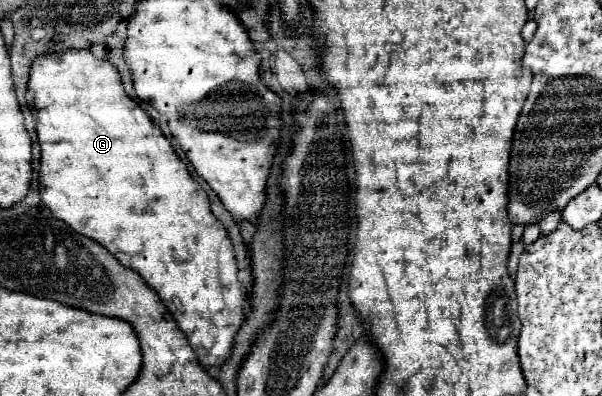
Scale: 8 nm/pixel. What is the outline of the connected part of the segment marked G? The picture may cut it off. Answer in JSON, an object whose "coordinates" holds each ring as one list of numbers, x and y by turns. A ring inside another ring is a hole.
{"coordinates":[[64,50,64,52,58,52,58,54,38,56,34,60,34,64,32,64,32,70,30,70,30,84,28,84,26,98,30,100,32,110,36,114,38,142,40,142,40,148,42,148,40,176,38,176,38,184,40,186,38,188,40,188,40,196,42,196,44,206,50,208,54,218,66,222,78,234,96,240,110,254,114,254,118,258,118,262,122,262,126,268,132,268,134,272,138,272,142,276,142,280,160,296,164,306,170,310,170,314,174,316,178,328,186,334,186,338,188,338,188,342,190,342,198,362,202,362,204,368,222,366,232,356,236,332,240,330,240,326,244,322,244,304,246,304,246,298,248,298,248,286,238,280,238,266,236,266,236,256,234,256,232,240,226,238,226,228,212,214,208,194,190,176,186,164,176,156,176,152,174,152,172,144,168,142,168,138,160,132,158,126,154,126,154,122,150,120,146,110,138,102,134,102,132,98,126,96,124,86,120,82,118,70,108,60,96,58,90,50]]}

